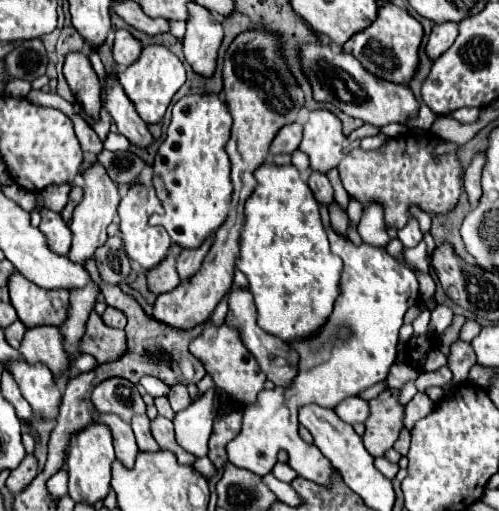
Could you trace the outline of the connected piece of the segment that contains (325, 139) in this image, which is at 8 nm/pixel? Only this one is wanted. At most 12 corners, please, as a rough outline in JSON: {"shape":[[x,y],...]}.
{"shape":[[312,110],[300,150],[328,172],[344,154],[342,120]]}

